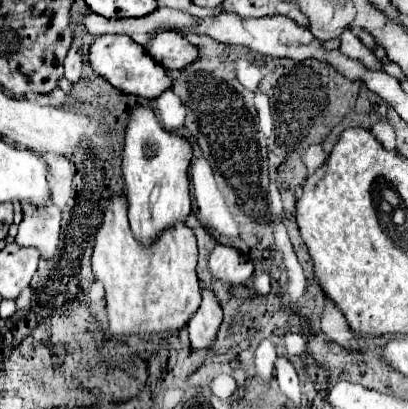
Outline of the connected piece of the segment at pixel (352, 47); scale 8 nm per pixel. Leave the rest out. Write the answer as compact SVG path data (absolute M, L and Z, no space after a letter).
M345 29L341 33L341 45L339 45L339 51L351 59L357 59L361 61L367 69L371 71L383 71L383 63L373 55L373 51L369 51L349 29Z

